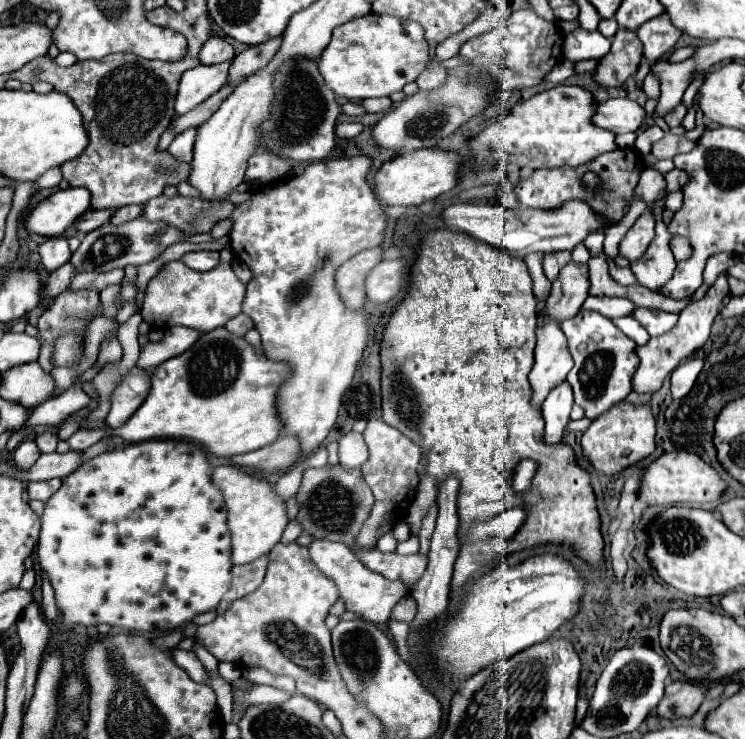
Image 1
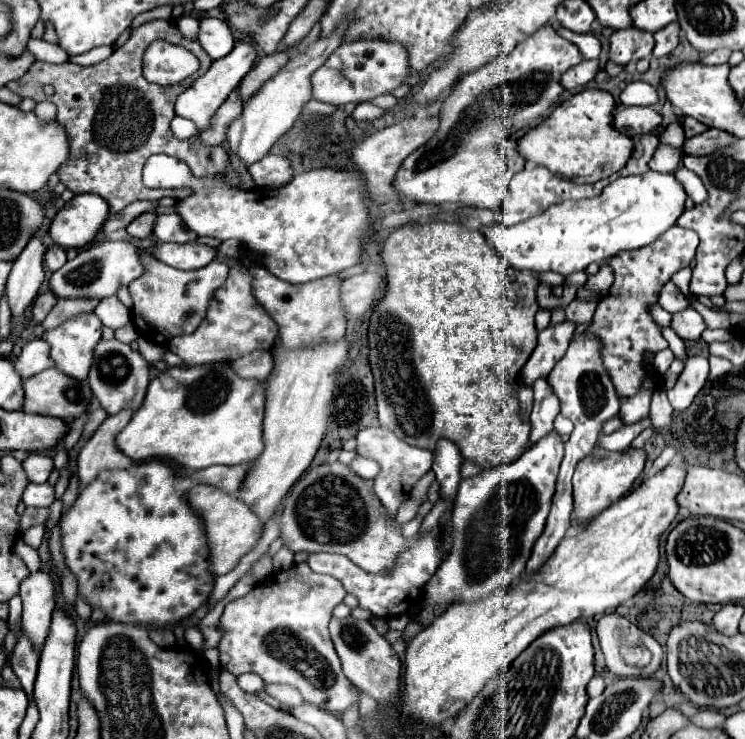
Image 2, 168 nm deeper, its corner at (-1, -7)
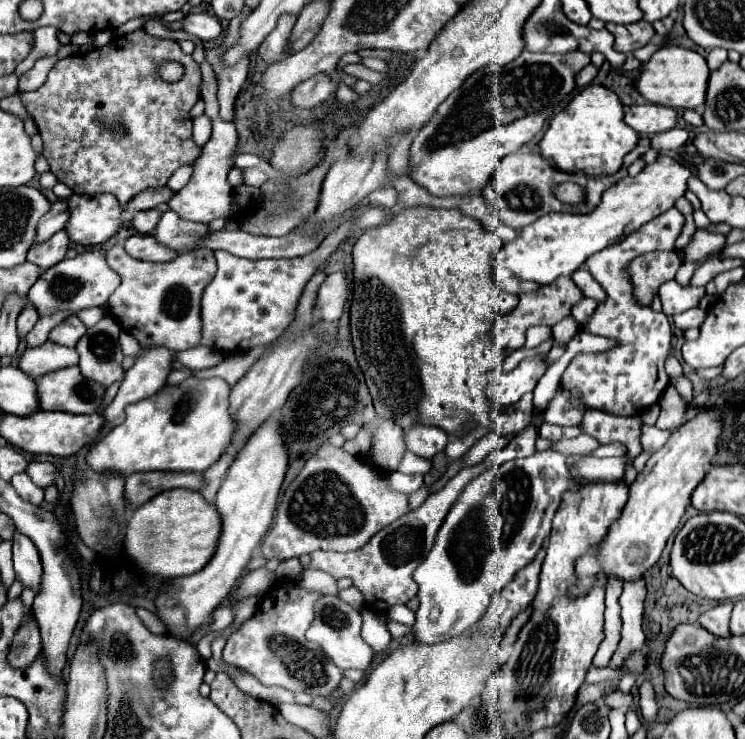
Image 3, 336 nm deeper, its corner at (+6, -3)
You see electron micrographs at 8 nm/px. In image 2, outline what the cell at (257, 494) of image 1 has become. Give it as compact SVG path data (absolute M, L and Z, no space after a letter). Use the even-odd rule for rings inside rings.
M204 483L194 485L192 489L188 489L188 501L204 517L208 539L210 539L210 549L212 549L214 575L218 577L232 571L240 563L240 559L258 545L262 537L262 521L258 519L254 511L250 511L250 507L244 501L212 485L204 485Z

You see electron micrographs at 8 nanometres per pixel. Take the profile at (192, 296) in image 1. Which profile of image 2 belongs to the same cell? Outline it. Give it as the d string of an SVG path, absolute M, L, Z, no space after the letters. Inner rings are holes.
M142 251L142 263L144 263L142 277L138 277L128 285L134 301L132 323L140 337L154 341L158 345L166 345L172 337L188 335L198 329L198 325L206 317L214 293L226 283L230 271L228 265L220 261L214 261L196 271L182 271L152 259L150 253L146 251Z

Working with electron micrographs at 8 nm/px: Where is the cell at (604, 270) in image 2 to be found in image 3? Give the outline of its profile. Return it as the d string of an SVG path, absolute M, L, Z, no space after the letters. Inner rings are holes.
M583 297L575 307L573 307L573 319L579 323L579 327L583 327L583 323L595 313L597 301L591 297Z

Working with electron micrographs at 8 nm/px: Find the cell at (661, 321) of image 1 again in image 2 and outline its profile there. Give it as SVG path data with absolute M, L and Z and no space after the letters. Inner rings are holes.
M674 225L648 247L622 251L614 255L614 259L610 259L610 265L614 267L614 283L610 287L612 295L598 303L594 321L588 331L602 339L604 345L602 357L606 369L610 371L610 377L614 379L614 387L620 399L638 393L638 387L646 377L646 369L650 365L642 361L642 353L660 351L668 347L668 341L662 337L660 327L650 317L646 307L656 303L658 289L662 287L662 283L666 283L666 279L670 279L672 273L690 265L692 257L696 255L696 247L698 247L698 235L690 229Z

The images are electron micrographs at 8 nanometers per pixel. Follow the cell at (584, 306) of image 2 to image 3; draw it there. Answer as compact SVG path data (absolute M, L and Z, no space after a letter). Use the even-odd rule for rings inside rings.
M563 319L563 323L557 323L553 327L553 337L555 337L555 343L553 345L567 345L573 335L579 331L579 325L575 323L575 319Z

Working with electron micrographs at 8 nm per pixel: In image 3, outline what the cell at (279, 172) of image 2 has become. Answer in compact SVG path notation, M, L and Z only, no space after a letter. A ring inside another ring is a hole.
M239 153L235 157L235 167L239 169L245 169L245 167L257 167L261 163L261 159L257 155L251 155L251 153Z

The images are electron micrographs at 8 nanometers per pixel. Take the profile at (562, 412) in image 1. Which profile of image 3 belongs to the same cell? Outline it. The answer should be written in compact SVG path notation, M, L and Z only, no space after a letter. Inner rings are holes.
M557 451L535 453L527 459L517 459L515 463L505 463L497 469L487 469L475 477L459 495L449 515L445 517L441 529L437 531L435 545L425 561L413 571L413 579L419 585L417 597L421 605L415 613L415 641L425 645L435 645L449 641L469 627L473 627L487 611L495 593L499 593L507 583L513 581L515 573L529 565L551 533L551 521L563 503L567 491L579 491L579 481L575 481L565 465L565 457Z

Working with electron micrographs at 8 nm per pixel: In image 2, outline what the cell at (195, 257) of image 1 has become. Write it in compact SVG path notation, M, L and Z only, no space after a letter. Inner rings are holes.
M158 243L154 247L154 255L158 261L172 265L176 269L200 269L214 261L216 251L212 247L198 243L186 243L186 245Z

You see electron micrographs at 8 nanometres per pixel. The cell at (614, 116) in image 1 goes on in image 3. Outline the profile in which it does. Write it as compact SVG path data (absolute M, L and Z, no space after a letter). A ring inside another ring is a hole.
M651 103L627 107L625 123L639 131L641 135L655 135L669 131L677 125L677 111L671 107L659 107Z

